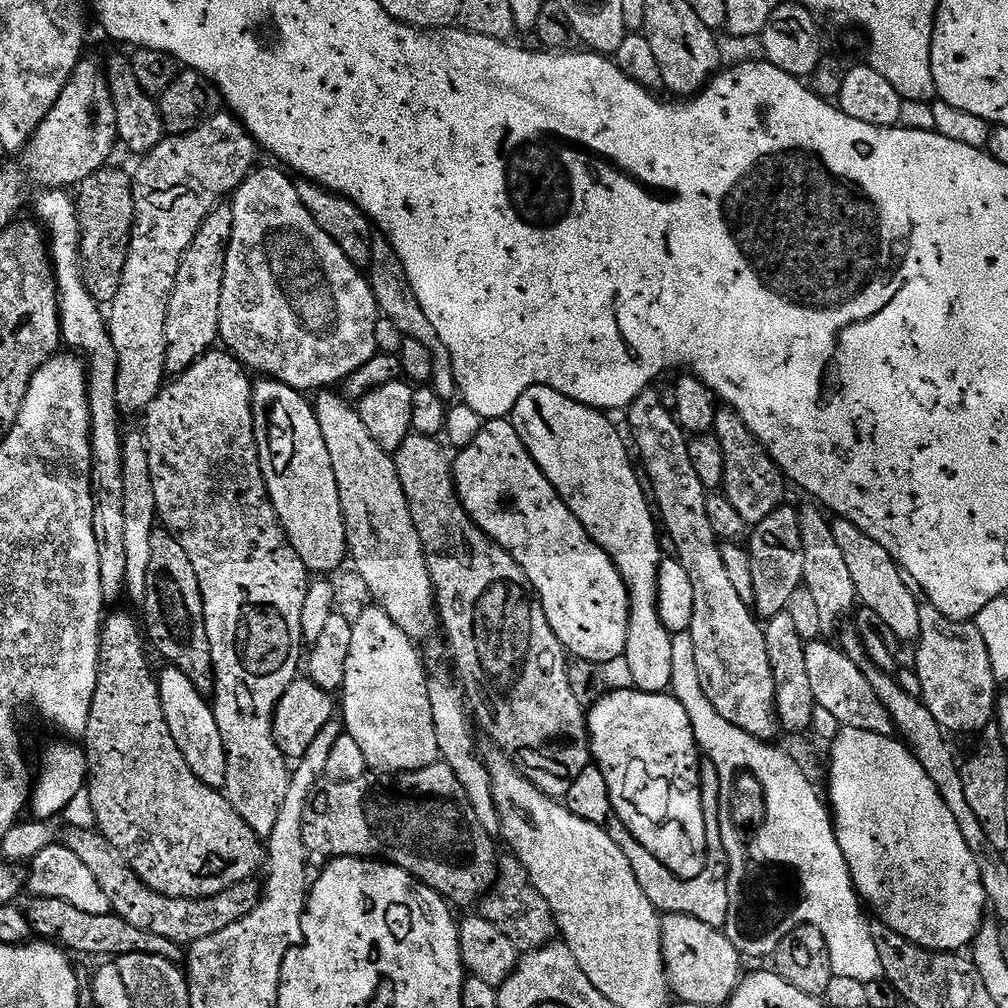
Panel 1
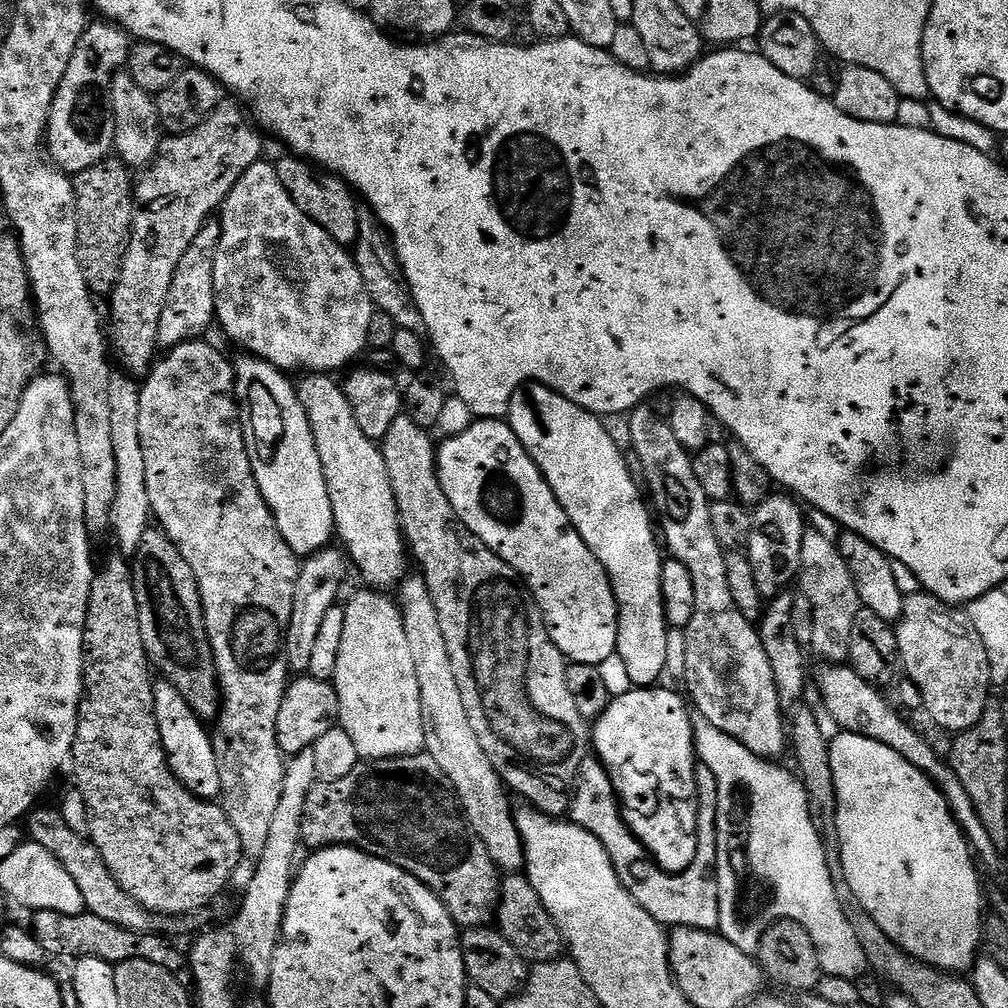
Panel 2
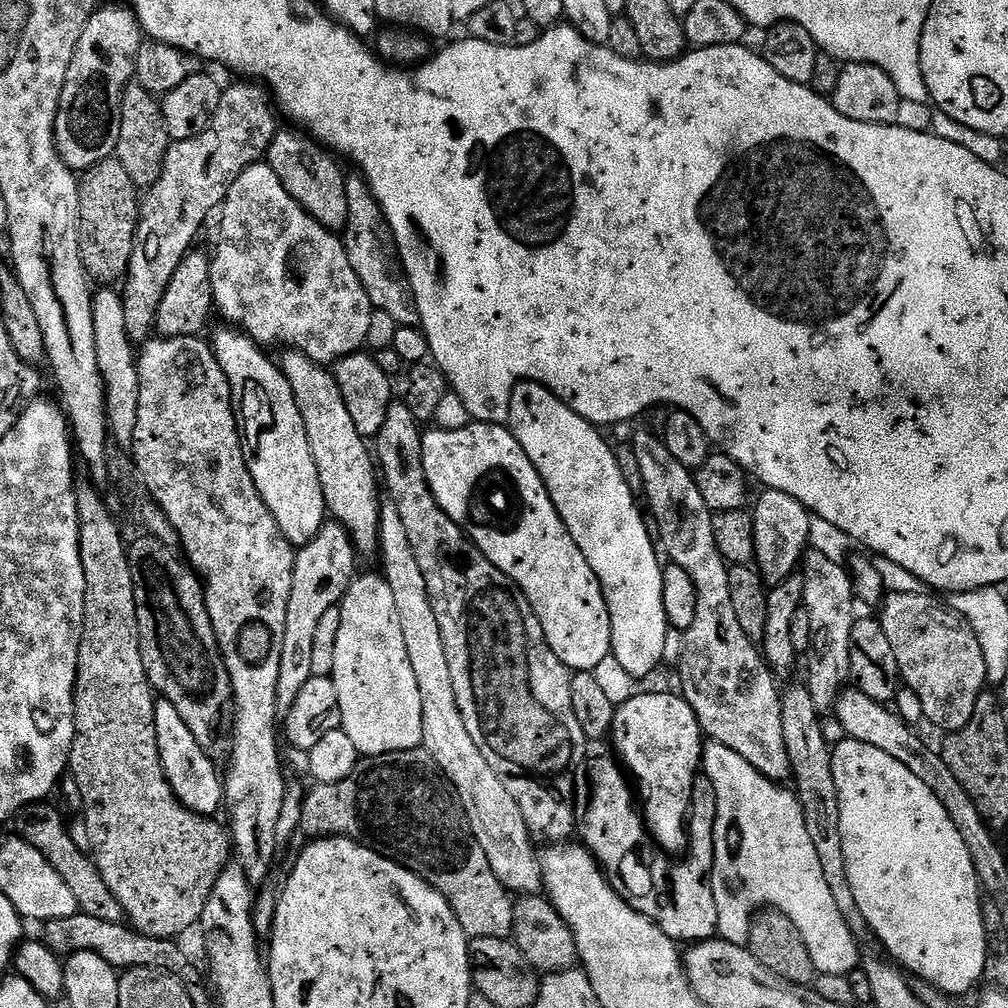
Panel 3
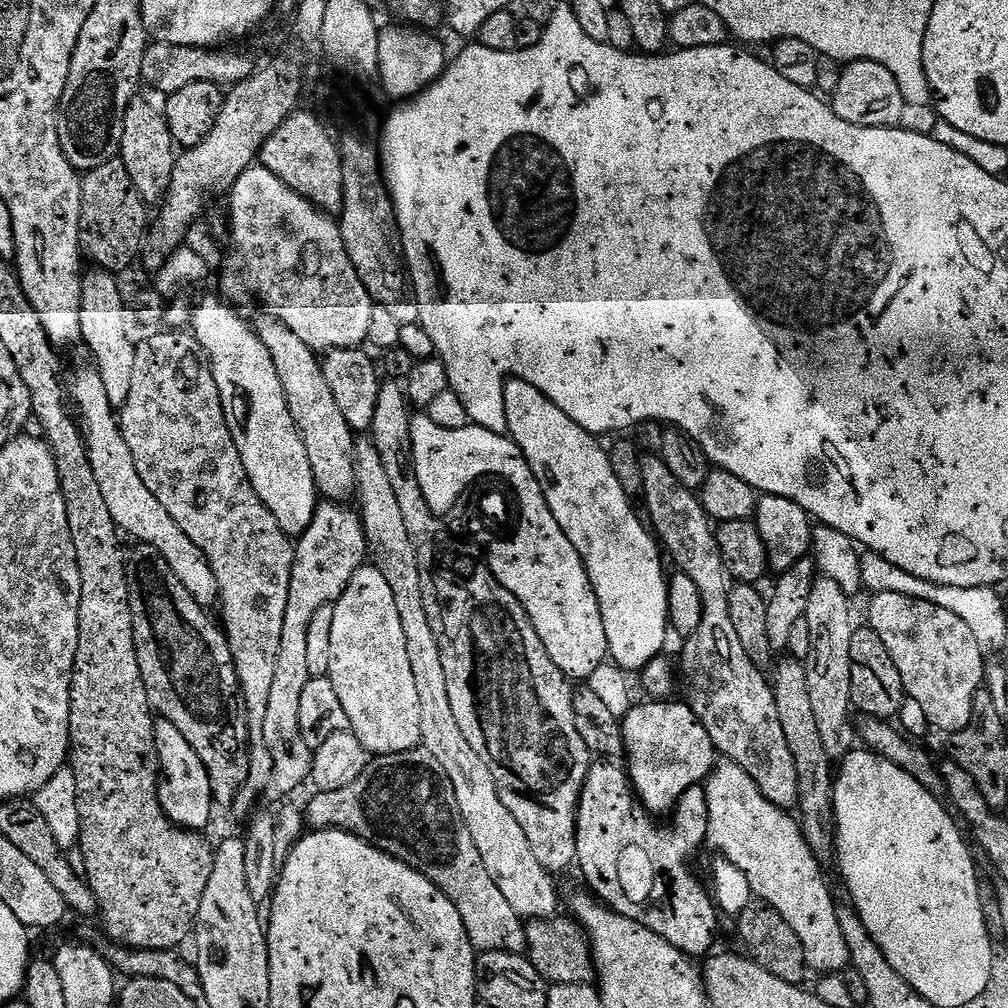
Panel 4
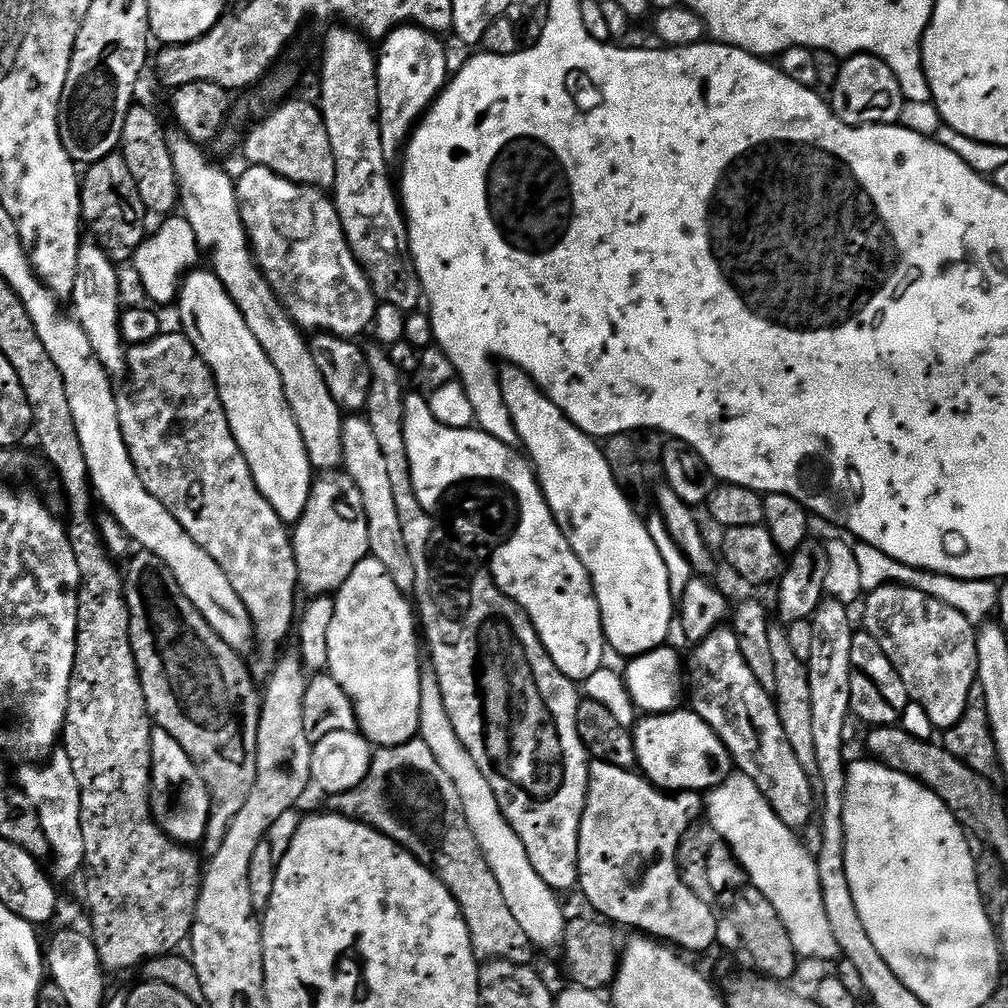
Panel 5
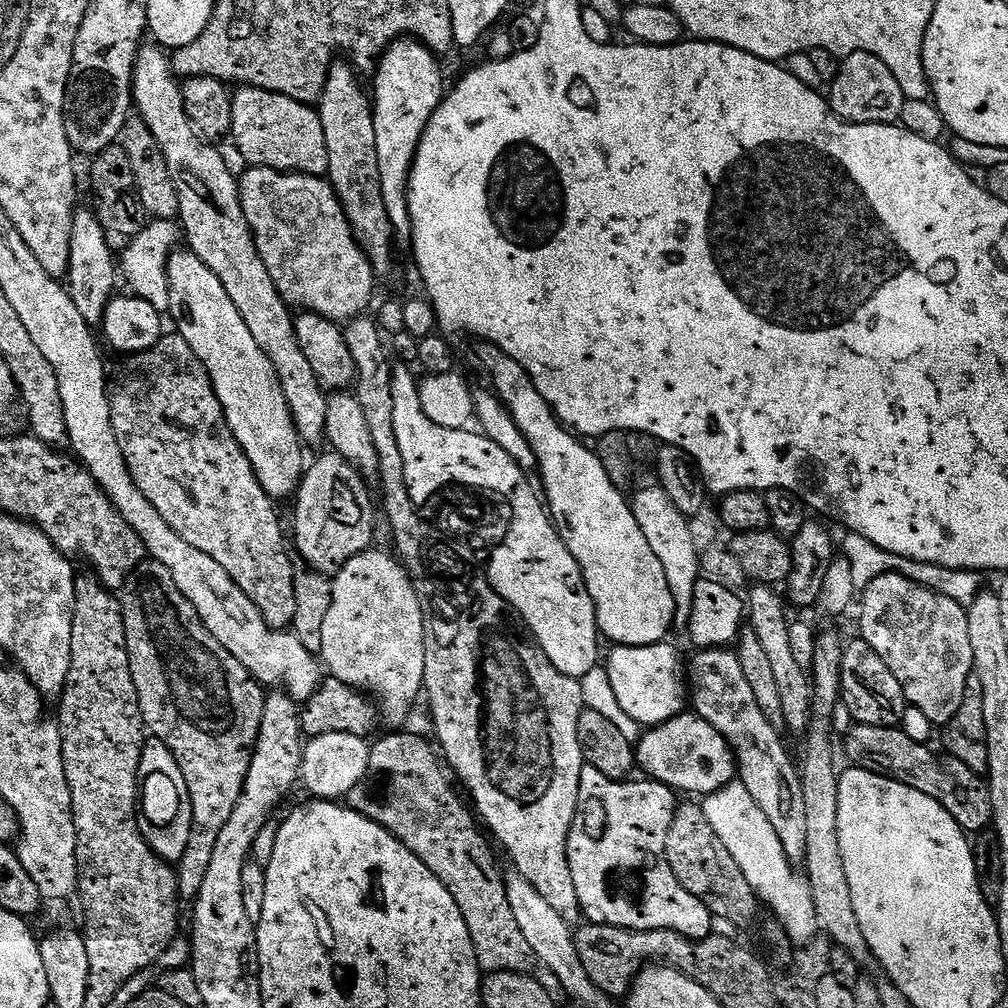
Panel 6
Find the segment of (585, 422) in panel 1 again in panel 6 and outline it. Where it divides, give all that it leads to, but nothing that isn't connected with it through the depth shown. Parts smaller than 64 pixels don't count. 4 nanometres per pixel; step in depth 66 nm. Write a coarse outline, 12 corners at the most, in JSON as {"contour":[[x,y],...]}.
{"contour":[[510,354],[476,356],[536,455],[605,641],[659,644],[665,570],[625,493]]}

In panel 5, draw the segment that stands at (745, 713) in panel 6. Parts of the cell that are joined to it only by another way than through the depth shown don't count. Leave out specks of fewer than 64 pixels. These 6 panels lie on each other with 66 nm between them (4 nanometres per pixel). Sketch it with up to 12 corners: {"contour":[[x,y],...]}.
{"contour":[[731,627],[686,660],[686,692],[788,828],[813,781]]}

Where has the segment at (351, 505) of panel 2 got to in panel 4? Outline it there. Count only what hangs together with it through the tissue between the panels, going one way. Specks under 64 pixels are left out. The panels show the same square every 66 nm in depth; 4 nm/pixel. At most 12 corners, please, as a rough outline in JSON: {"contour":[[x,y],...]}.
{"contour":[[276,316],[270,350],[321,497],[356,490],[356,440],[321,357]]}

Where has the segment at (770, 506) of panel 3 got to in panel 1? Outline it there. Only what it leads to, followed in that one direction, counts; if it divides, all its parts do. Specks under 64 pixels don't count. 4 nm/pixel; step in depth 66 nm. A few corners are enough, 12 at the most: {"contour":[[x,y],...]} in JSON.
{"contour":[[775,508],[746,536],[755,615],[785,611],[804,578],[800,513]]}

